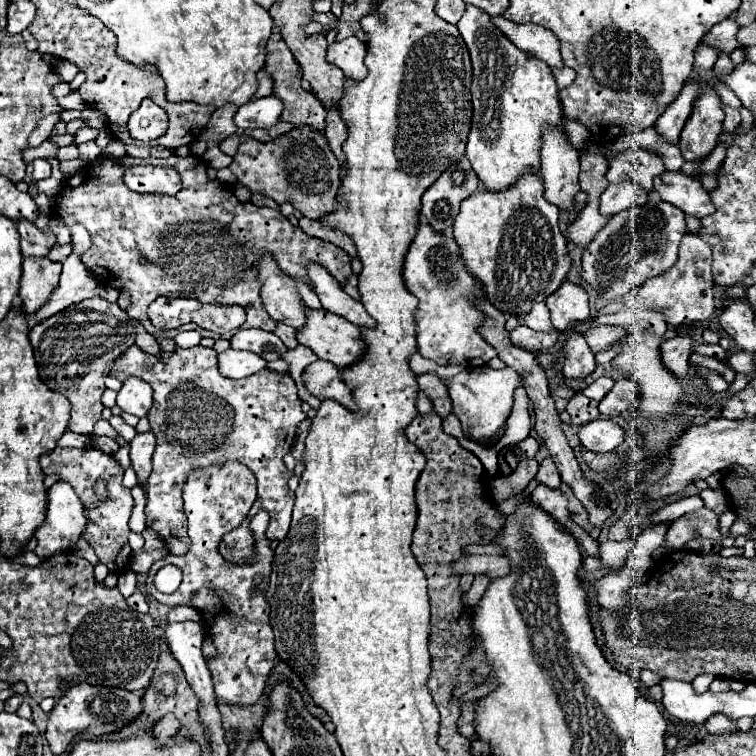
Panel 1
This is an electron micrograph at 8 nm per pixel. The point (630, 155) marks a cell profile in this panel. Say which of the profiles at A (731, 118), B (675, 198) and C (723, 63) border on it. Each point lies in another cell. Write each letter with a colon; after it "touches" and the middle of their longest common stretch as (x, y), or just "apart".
A: apart
B: touches (653, 179)
C: apart

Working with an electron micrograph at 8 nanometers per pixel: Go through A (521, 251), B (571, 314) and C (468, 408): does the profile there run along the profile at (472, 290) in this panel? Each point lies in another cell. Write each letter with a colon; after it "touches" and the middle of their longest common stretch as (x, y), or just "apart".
A: touches (467, 265)
B: apart
C: touches (475, 366)

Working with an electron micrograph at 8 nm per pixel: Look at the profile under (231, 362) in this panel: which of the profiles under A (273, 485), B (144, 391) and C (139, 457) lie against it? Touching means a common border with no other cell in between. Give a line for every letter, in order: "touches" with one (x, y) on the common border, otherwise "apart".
A: touches (234, 378)
B: apart
C: apart

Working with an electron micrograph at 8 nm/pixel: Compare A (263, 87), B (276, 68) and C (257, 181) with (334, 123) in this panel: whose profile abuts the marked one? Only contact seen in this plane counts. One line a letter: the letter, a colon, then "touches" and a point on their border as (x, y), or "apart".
A: apart
B: touches (325, 117)
C: touches (331, 148)

